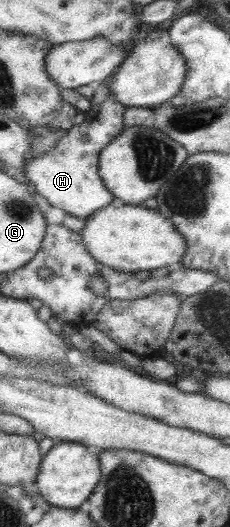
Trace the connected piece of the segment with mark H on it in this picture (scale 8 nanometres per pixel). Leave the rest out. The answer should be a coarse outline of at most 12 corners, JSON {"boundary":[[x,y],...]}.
{"boundary":[[112,76],[85,120],[23,166],[51,206],[87,220],[116,202],[100,150],[124,130]]}

